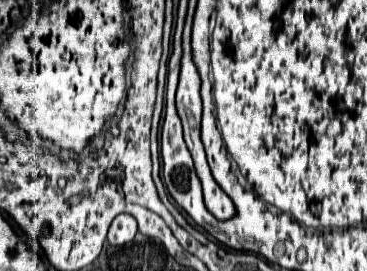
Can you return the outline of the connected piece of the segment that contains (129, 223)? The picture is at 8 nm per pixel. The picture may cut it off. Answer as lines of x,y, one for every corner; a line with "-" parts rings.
119,214
111,222
107,240
111,244
115,244
115,246
121,246
121,244
131,242
135,238
135,234
137,234
137,222
135,222
135,218
131,214

